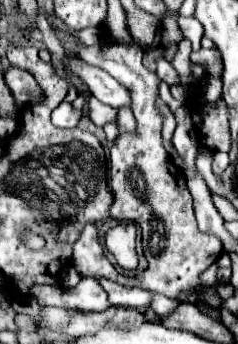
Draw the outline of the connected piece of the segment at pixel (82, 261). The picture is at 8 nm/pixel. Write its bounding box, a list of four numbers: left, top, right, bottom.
[52,29,222,301]

